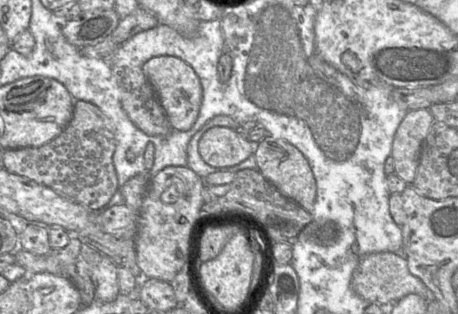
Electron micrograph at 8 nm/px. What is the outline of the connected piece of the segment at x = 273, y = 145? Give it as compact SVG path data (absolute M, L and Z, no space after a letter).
M268 135L257 143L254 156L257 169L287 198L311 211L316 200L316 181L307 158L302 152L287 142Z

